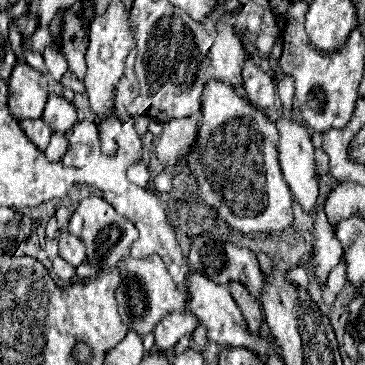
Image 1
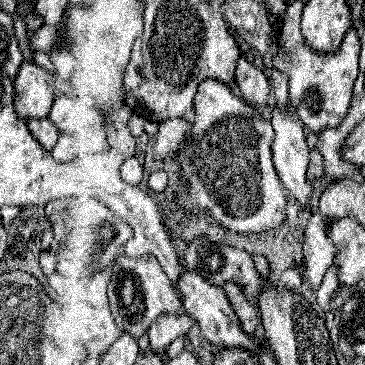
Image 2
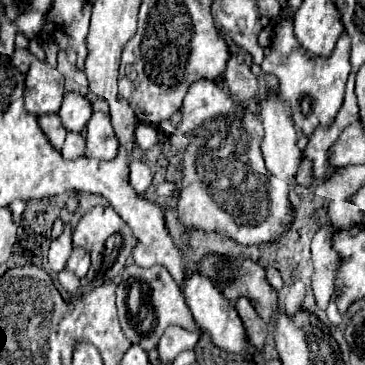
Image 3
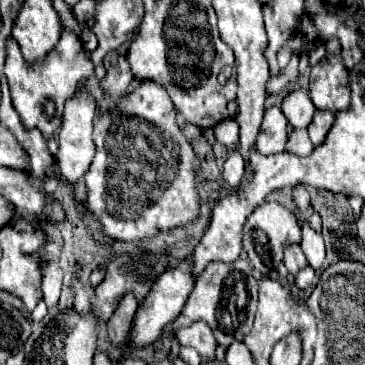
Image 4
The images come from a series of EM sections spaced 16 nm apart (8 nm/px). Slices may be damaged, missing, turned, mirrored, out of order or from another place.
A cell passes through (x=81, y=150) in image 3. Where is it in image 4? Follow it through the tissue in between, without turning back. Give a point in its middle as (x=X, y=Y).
(x=297, y=143)

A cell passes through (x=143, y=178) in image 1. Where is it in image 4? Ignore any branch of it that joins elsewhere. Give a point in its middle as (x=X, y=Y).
(x=232, y=169)

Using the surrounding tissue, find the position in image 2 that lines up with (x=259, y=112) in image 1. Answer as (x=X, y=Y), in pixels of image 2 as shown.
(x=253, y=112)

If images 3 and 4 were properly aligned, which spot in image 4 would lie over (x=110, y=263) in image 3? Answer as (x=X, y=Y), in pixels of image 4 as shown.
(x=263, y=259)

